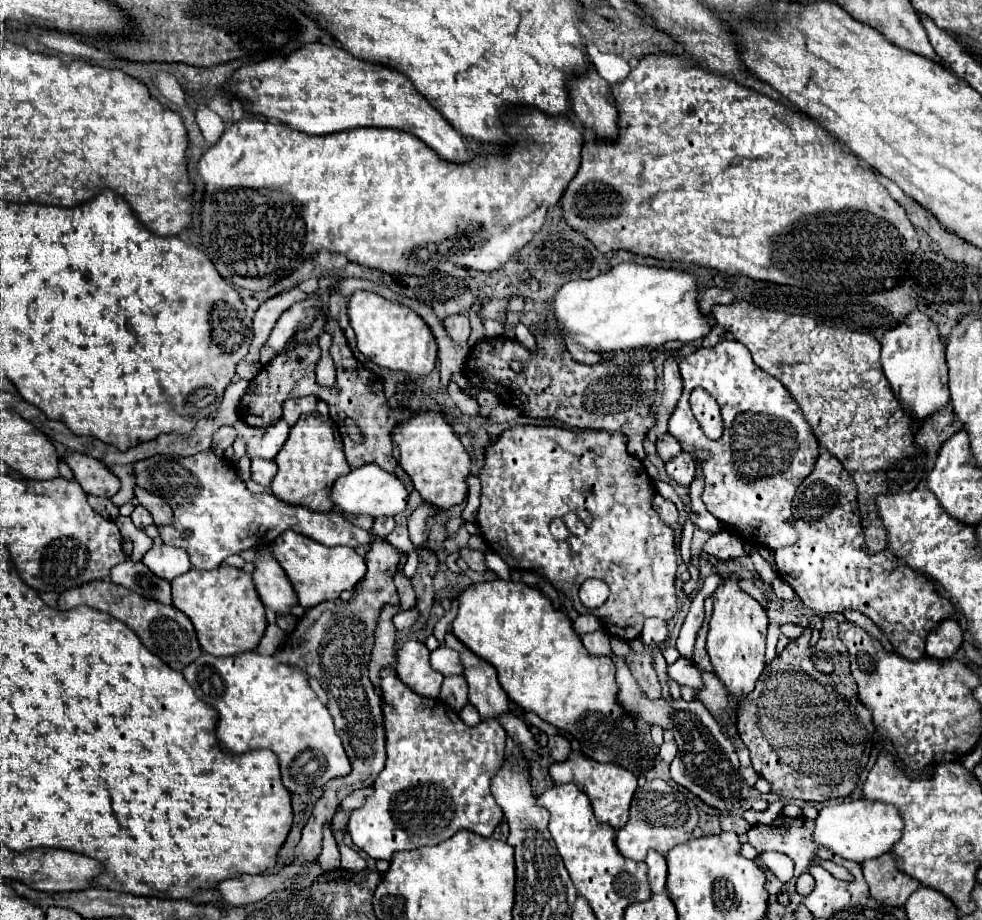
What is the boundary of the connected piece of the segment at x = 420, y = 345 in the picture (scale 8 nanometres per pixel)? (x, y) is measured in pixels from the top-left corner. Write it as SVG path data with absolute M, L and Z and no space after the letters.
M360 290L348 298L348 320L354 328L358 350L380 368L416 376L426 376L434 370L438 352L436 340L426 322L414 310L394 304L374 292Z

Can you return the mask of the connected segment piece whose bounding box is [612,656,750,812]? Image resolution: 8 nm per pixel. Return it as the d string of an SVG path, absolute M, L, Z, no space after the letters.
M612 656L614 664L616 664L616 684L618 684L618 704L624 708L624 712L632 718L632 714L636 714L636 722L640 720L646 724L658 724L664 730L672 730L674 740L678 744L678 754L674 758L674 762L670 764L670 776L674 782L678 782L680 786L688 788L690 792L694 792L698 798L702 798L706 804L728 812L732 808L738 808L740 802L746 800L750 786L744 782L744 778L740 776L738 770L738 756L734 752L732 742L724 736L720 724L712 718L712 714L708 712L708 708L698 702L684 702L684 700L650 700L640 684L636 682L636 678L630 674L628 666L624 660Z

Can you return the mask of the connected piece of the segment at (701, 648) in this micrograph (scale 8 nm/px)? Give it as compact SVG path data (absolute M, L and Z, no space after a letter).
M706 598L706 616L704 616L704 624L698 632L698 638L696 638L696 650L694 650L694 658L692 662L696 666L700 666L700 670L708 670L712 672L712 666L710 666L710 658L708 658L708 652L706 652L706 634L708 634L708 620L710 620L710 614L712 614L712 598Z

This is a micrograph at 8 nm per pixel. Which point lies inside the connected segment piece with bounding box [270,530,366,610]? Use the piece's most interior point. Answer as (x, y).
(319, 573)

